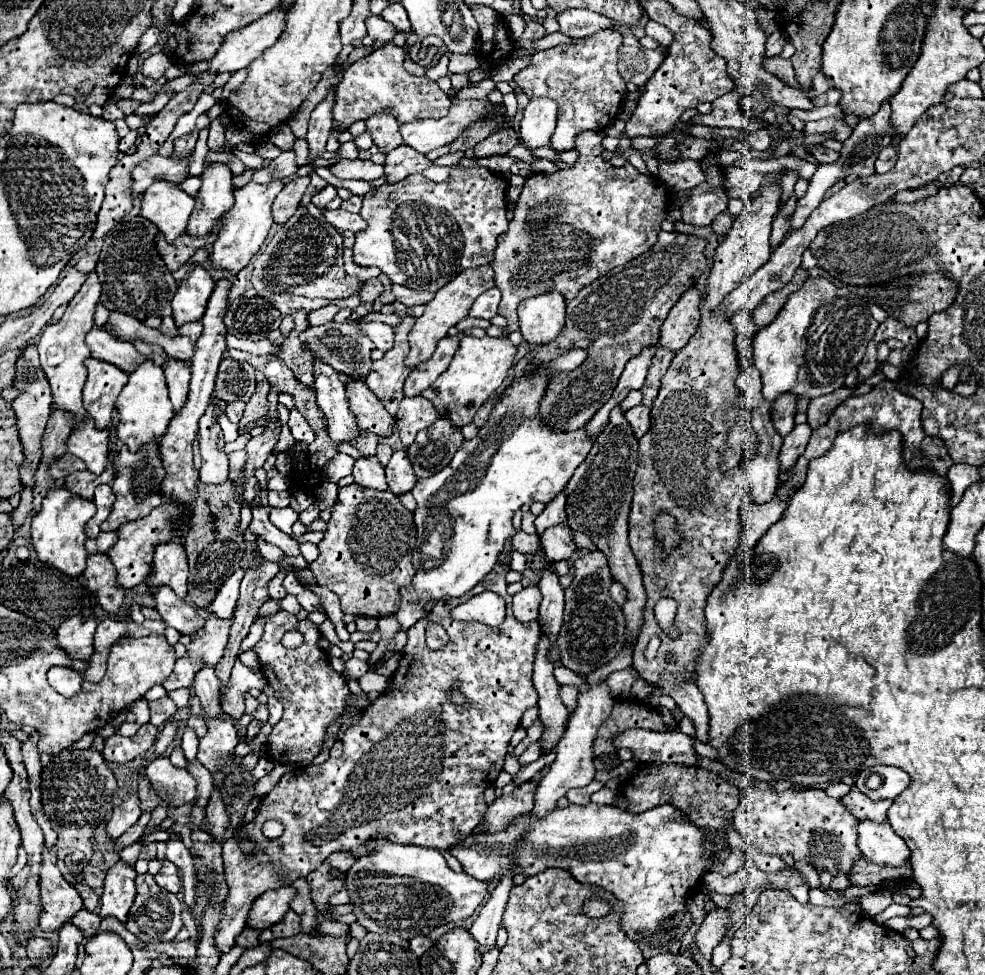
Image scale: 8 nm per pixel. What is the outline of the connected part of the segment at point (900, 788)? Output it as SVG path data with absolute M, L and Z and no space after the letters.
M872 766L862 770L856 778L856 786L870 800L882 800L882 798L894 800L908 788L908 784L910 776L894 766Z

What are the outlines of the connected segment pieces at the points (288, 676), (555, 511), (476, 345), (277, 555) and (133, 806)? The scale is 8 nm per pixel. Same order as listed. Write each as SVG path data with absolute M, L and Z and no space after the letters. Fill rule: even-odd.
M280 610L266 620L264 634L254 646L260 658L262 674L284 706L284 716L278 724L274 724L266 742L266 756L274 764L298 764L304 760L312 760L322 750L328 726L342 716L350 700L348 682L330 666L328 654L318 646L320 638L320 630L308 618L298 620L294 614ZM288 630L298 630L304 636L302 646L288 650L282 644L282 636Z
M558 492L546 506L544 506L544 512L536 518L536 532L540 536L540 532L544 532L544 528L550 528L550 526L556 526L556 524L564 524L566 522L566 512L564 512L564 506L566 506L566 492Z
M464 336L448 370L430 388L426 388L422 396L434 404L440 416L452 420L452 424L462 428L472 422L478 408L502 386L514 362L514 356L516 356L516 346L506 336L500 338Z
M260 537L256 538L256 543L260 554L271 562L278 563L282 559L282 556L284 556L280 548L264 542Z
M130 796L128 800L124 800L122 806L114 808L112 818L106 824L106 836L110 840L116 840L118 836L122 836L136 820L140 818L140 800L138 796Z

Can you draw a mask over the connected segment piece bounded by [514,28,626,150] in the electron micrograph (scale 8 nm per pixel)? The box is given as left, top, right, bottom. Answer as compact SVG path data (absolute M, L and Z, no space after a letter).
M604 28L592 36L576 38L570 44L558 44L536 52L530 66L514 76L514 82L530 98L550 96L560 104L558 126L550 140L554 150L572 150L576 134L592 128L604 130L616 120L618 108L626 96L626 82L616 68L620 46L622 34L614 28Z

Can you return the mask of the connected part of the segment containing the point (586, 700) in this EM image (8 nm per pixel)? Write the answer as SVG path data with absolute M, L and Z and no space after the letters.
M604 682L598 684L596 688L590 688L588 692L578 694L578 706L570 714L564 738L556 746L556 760L550 764L550 772L540 780L540 784L536 788L534 808L530 810L532 818L548 816L556 808L556 802L570 788L586 786L594 780L594 774L596 774L596 768L594 768L594 762L592 762L592 758L594 758L594 740L596 740L596 732L598 732L600 724L604 724L604 720L610 716L612 704L614 704L614 700L612 700L612 696L608 692L608 686Z

